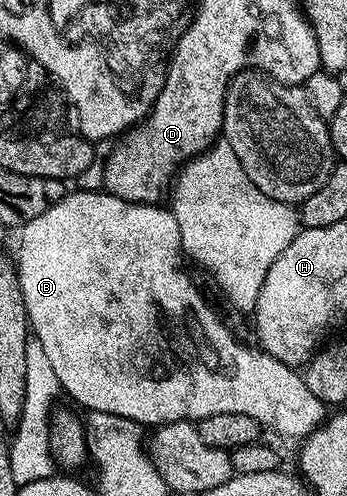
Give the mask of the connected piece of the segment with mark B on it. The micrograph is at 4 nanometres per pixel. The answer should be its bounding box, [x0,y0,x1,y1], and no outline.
[16,189,324,440]

